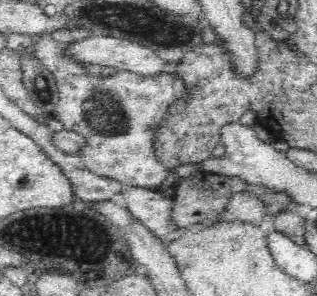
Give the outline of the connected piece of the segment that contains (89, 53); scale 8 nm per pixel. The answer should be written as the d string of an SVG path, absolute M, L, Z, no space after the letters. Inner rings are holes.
M92 35L85 40L78 40L77 42L68 43L67 53L73 55L73 58L86 66L97 65L112 66L120 69L130 70L134 73L146 77L160 76L166 70L174 71L175 65L179 62L179 59L175 62L168 60L165 55L158 55L154 53L152 49L148 47L142 47L142 45L136 45L132 41L126 41L126 39L116 39L112 36L96 36ZM166 61L166 63L164 63Z

